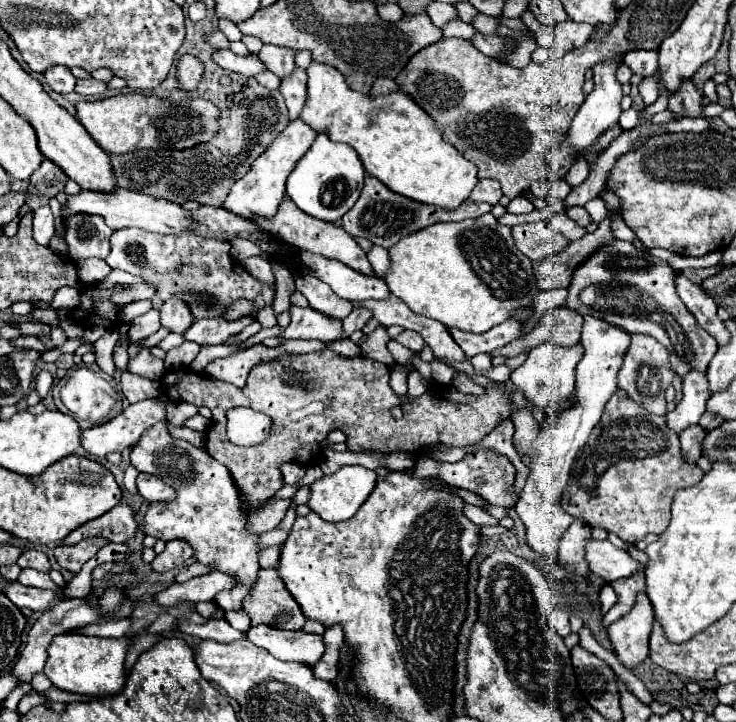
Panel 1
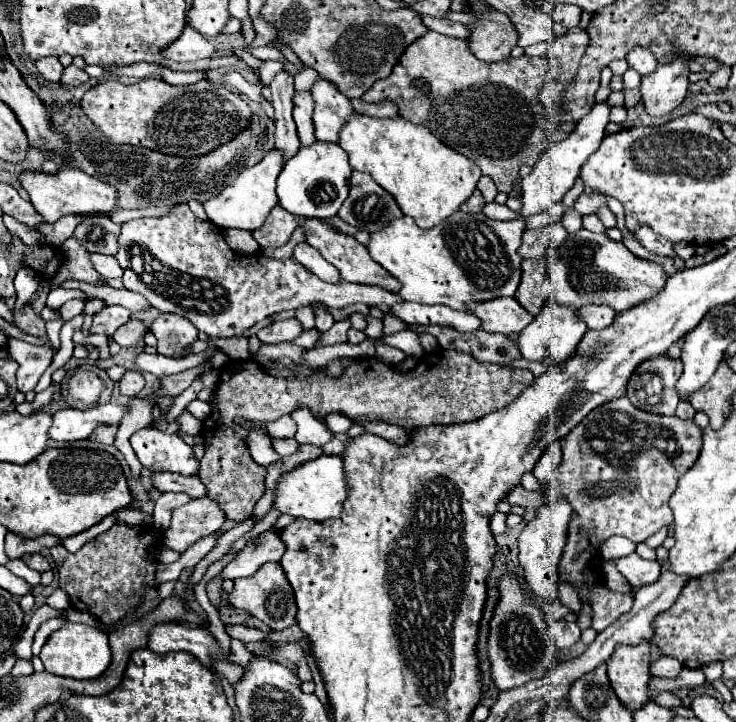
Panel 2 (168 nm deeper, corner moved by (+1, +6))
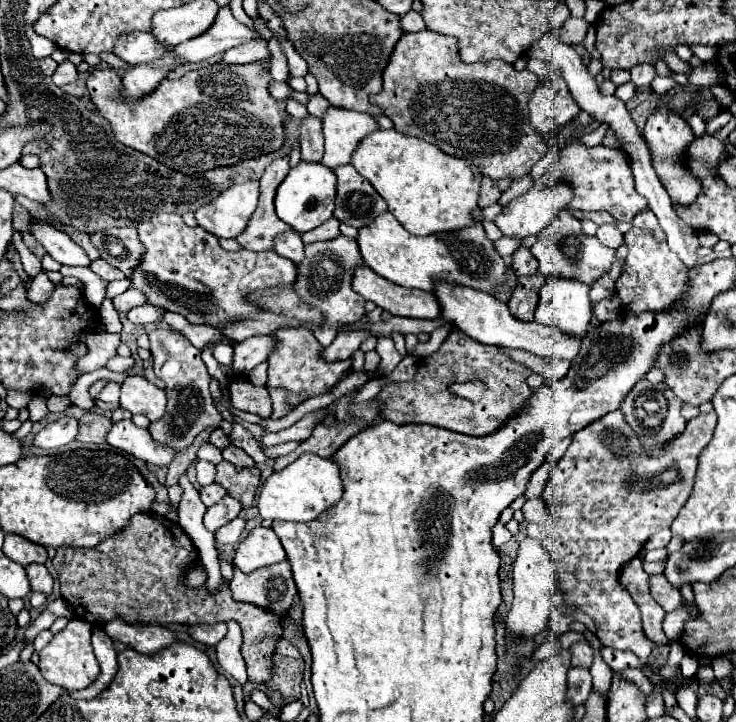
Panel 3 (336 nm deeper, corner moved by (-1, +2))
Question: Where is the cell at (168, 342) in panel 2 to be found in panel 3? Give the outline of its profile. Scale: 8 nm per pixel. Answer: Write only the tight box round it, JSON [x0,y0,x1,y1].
[149,329,223,449]

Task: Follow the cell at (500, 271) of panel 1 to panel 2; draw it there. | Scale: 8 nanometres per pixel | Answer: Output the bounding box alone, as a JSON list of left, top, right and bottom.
[369,211,525,311]

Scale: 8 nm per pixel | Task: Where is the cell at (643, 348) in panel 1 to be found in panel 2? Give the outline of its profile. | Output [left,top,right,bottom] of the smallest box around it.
[627,355,681,415]

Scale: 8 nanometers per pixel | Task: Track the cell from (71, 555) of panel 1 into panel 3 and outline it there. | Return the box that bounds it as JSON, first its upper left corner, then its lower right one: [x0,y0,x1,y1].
[53,511,281,683]

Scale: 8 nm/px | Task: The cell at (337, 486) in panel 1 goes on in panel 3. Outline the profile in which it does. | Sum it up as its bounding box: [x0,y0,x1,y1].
[259,453,343,523]

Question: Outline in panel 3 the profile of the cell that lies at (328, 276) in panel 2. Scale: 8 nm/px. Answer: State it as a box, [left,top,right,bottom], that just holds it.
[275,231,305,263]

